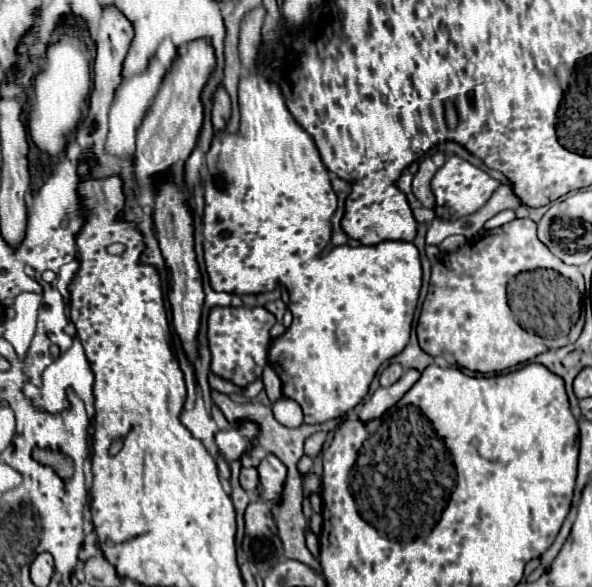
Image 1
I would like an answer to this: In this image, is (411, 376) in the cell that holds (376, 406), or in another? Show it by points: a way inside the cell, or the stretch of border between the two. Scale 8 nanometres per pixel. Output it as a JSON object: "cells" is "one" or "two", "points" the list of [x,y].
{"cells":"one","points":[[389,400]]}

